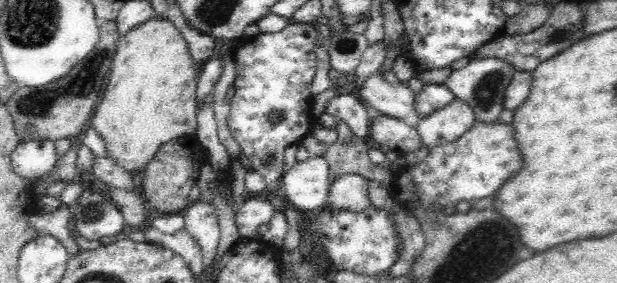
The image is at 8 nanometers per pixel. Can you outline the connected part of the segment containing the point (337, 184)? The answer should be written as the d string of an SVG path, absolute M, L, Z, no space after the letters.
M346 173L334 179L327 196L330 206L348 209L353 213L364 212L364 209L372 206L368 183L362 175L354 173Z

